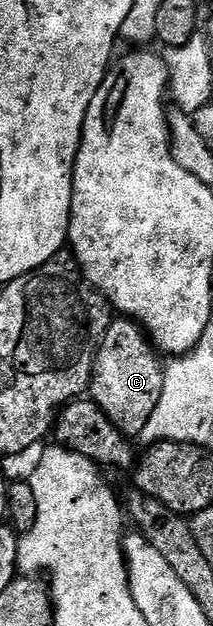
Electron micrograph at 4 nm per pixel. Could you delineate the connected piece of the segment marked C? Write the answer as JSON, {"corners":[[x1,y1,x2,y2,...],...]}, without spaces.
{"corners":[[116,317,109,324,92,364,89,398,105,412,105,416,128,438,142,435,157,400,163,391,164,367,159,366,160,355,151,345,146,330,133,318]]}

